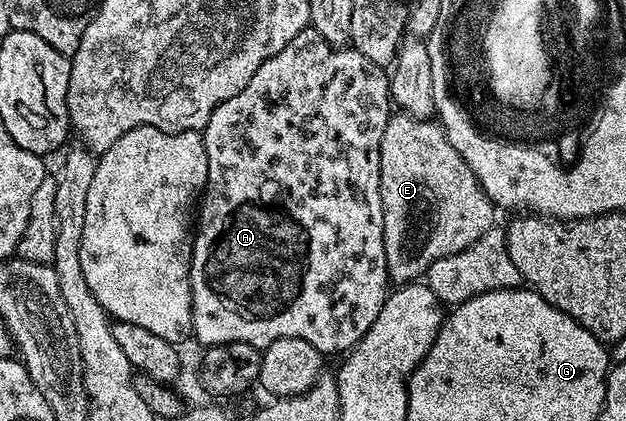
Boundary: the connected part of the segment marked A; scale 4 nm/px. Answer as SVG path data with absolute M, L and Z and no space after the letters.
M312 28L299 32L299 36L295 36L295 40L291 40L291 44L287 44L287 48L275 52L275 56L271 56L263 64L259 64L259 72L255 72L255 76L251 76L251 80L247 80L247 88L243 88L243 92L235 92L235 96L231 96L231 100L223 100L223 104L219 104L213 109L211 120L207 120L203 131L205 151L207 152L207 180L203 197L199 202L201 227L198 230L196 227L195 237L192 239L193 259L189 273L191 296L193 297L193 329L191 334L194 339L197 337L201 341L202 347L218 346L228 342L246 342L252 346L264 348L280 338L302 338L307 340L307 344L320 350L322 355L338 354L341 356L352 350L353 345L367 332L367 328L371 328L371 324L375 324L375 316L379 316L379 308L383 308L385 299L391 290L391 279L387 272L387 256L383 244L383 200L381 199L381 141L390 117L391 99L389 96L389 74L386 67L377 66L371 60L367 60L367 56L363 56L363 52L331 45L327 40L323 40L323 36L319 36L317 30Z

